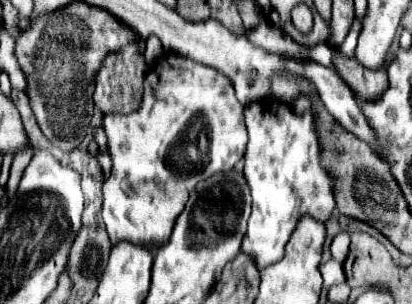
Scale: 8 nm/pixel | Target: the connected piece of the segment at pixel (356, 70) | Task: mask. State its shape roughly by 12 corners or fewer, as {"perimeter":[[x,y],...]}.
{"perimeter":[[333,52],[333,66],[357,94],[377,98],[385,68],[369,70],[357,58]]}

